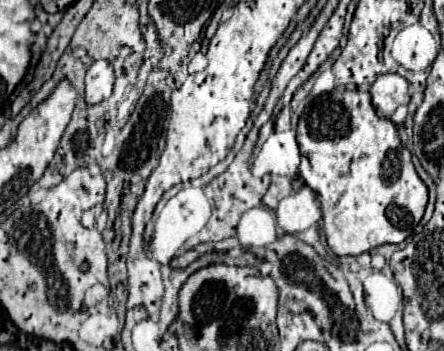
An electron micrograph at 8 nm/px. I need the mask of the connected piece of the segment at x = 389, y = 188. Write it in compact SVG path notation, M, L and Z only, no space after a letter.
M336 88L334 92L316 98L300 118L296 138L302 152L300 176L322 202L326 242L336 256L360 256L382 244L400 244L412 234L424 216L428 188L416 174L410 152L402 146L396 126L390 120L376 116L368 92Z

